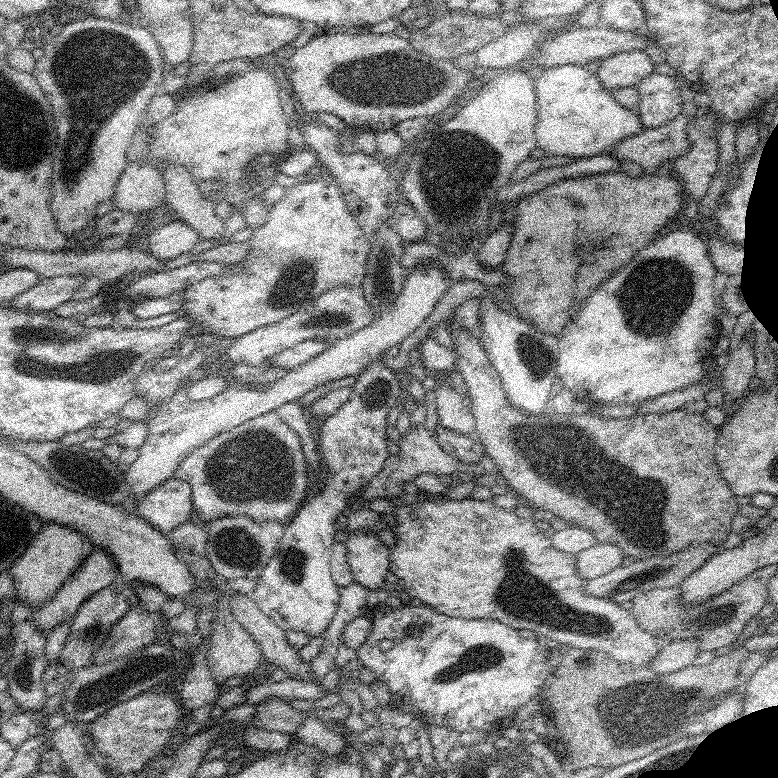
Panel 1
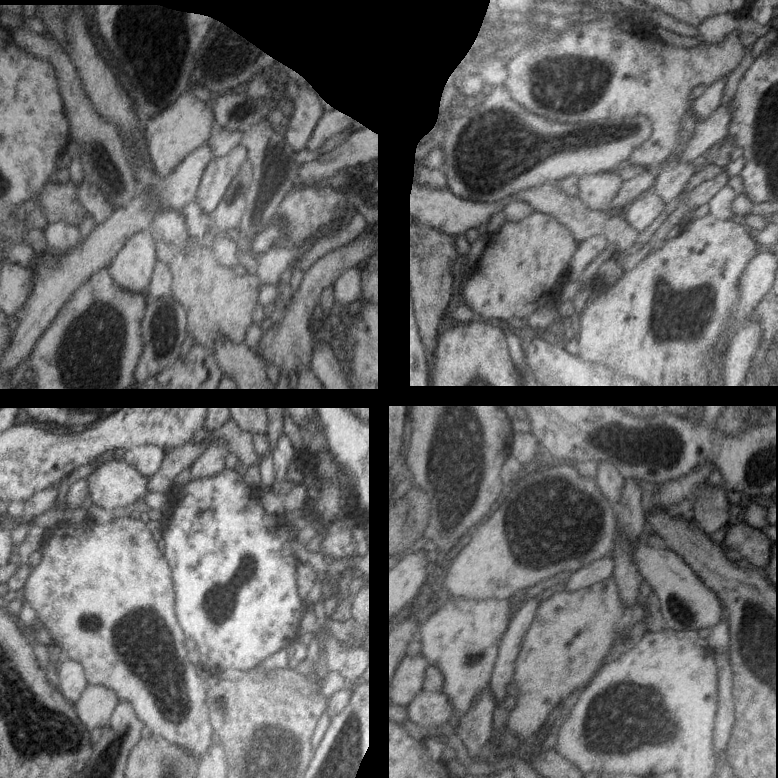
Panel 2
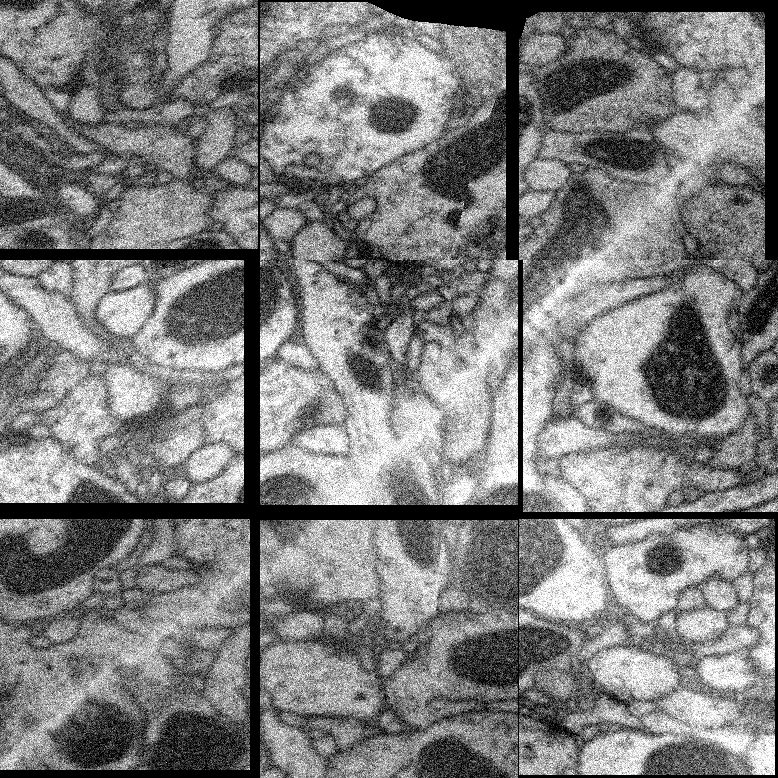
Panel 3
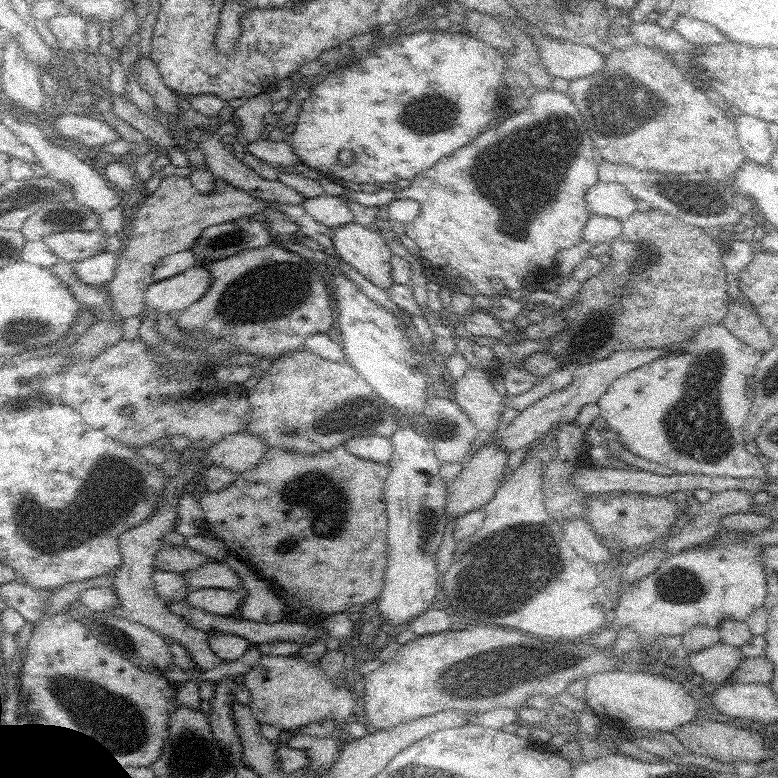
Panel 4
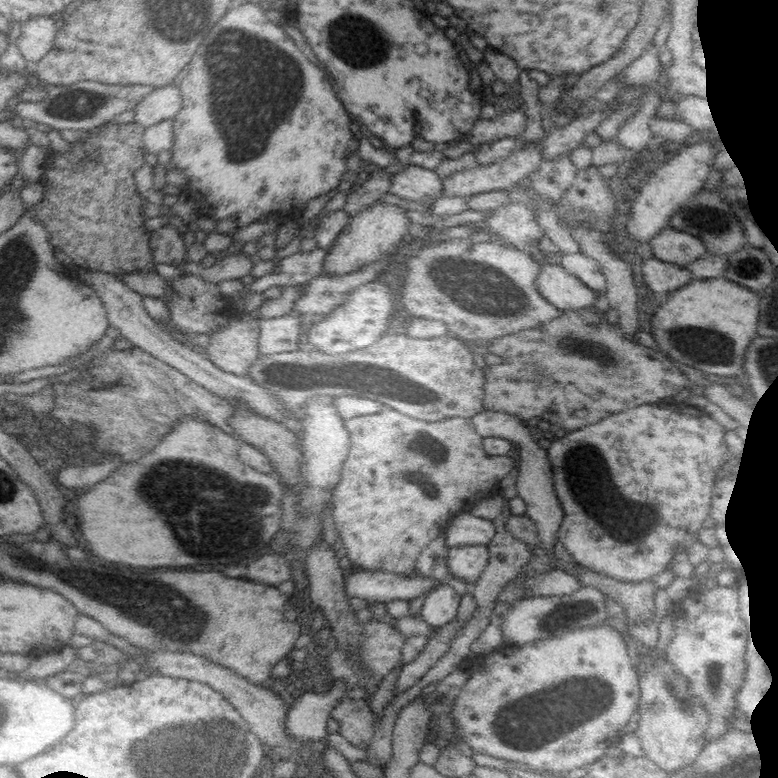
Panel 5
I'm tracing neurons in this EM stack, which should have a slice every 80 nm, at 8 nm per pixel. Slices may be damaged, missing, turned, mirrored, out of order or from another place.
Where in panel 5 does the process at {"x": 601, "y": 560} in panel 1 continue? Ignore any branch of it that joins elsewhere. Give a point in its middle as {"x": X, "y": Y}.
{"x": 159, "y": 106}

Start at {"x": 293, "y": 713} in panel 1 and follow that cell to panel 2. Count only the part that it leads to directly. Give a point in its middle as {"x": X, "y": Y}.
{"x": 291, "y": 344}

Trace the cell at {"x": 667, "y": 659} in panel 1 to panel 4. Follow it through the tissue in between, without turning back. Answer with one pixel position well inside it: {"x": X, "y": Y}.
{"x": 564, "y": 60}

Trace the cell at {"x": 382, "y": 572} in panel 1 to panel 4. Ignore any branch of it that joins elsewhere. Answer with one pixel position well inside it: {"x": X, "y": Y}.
{"x": 364, "y": 250}

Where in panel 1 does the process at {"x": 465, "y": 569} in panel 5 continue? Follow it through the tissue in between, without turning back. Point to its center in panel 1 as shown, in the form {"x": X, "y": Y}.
{"x": 169, "y": 241}

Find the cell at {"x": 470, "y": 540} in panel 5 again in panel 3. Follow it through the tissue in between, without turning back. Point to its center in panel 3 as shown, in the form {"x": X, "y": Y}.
{"x": 159, "y": 607}

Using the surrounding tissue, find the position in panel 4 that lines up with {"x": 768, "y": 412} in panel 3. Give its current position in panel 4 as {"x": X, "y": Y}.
{"x": 775, "y": 465}

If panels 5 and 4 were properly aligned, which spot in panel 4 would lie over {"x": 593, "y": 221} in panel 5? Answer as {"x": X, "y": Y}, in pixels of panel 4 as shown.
{"x": 167, "y": 224}

